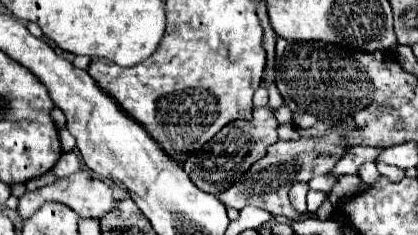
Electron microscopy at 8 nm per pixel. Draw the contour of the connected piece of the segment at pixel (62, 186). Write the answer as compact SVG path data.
M79 171L79 173L73 173L69 177L61 177L57 179L53 185L47 185L47 187L41 187L33 193L25 193L21 199L19 199L19 215L21 217L31 217L43 203L49 203L49 201L57 201L57 203L65 203L69 205L79 217L87 217L87 219L101 219L105 217L107 213L111 213L115 209L115 197L113 197L113 189L99 177L87 177L87 171Z

